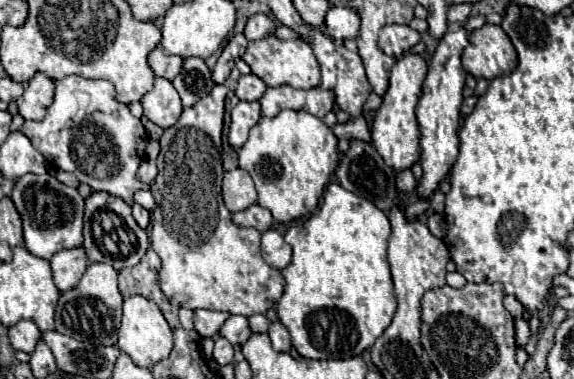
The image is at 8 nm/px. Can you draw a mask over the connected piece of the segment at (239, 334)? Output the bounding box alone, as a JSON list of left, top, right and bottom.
[219,316,253,344]

